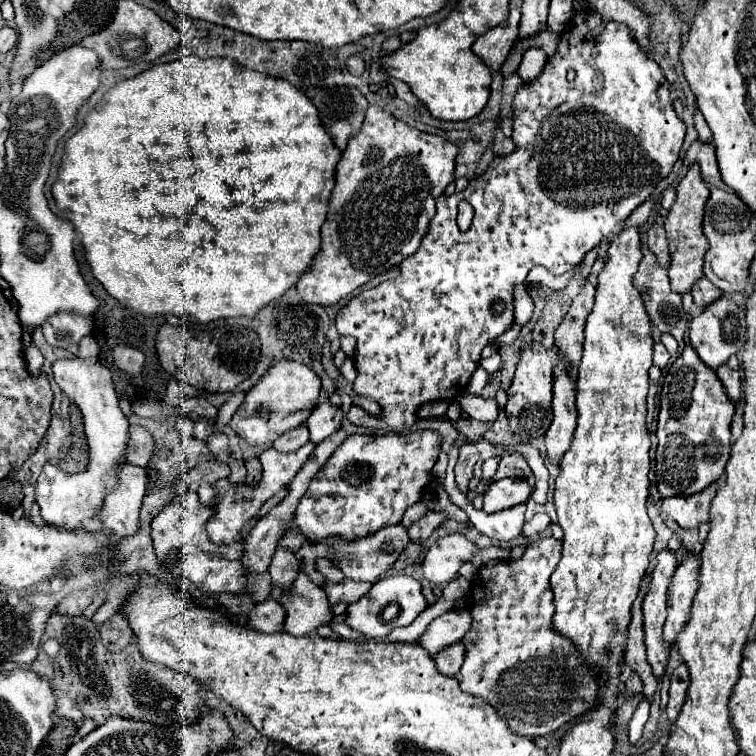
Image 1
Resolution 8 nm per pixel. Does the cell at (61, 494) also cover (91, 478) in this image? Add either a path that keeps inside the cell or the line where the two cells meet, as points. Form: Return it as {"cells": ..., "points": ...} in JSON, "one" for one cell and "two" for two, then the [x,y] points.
{"cells":"one","points":[[76,487]]}

